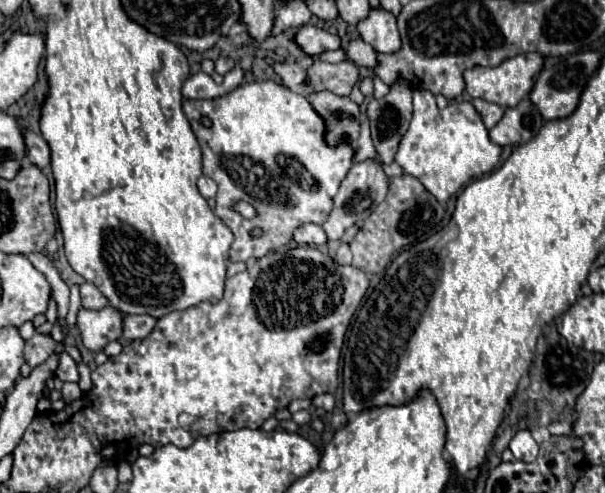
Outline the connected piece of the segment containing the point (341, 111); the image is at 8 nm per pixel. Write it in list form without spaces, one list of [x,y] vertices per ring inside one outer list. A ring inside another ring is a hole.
[[[329,90],[309,94],[313,110],[323,118],[325,142],[329,146],[339,146],[343,142],[351,144],[359,138],[359,106],[349,98],[337,96]]]

